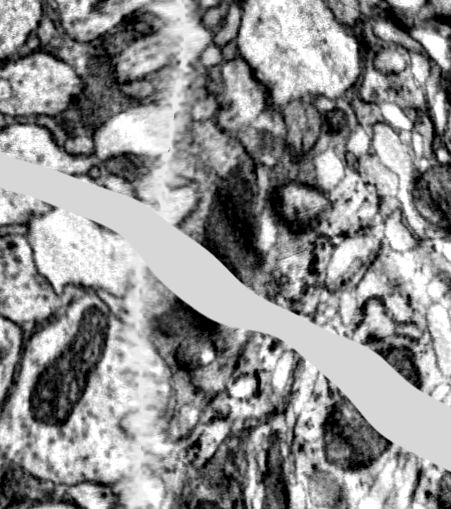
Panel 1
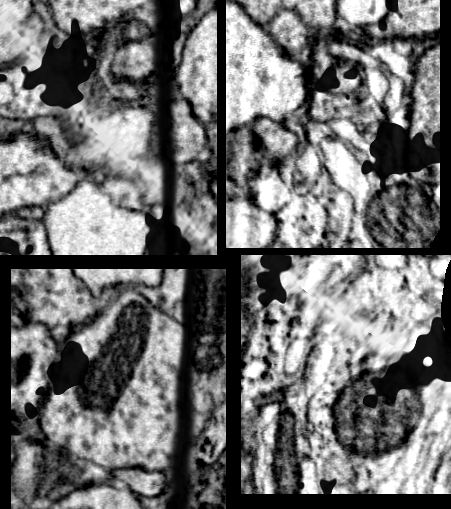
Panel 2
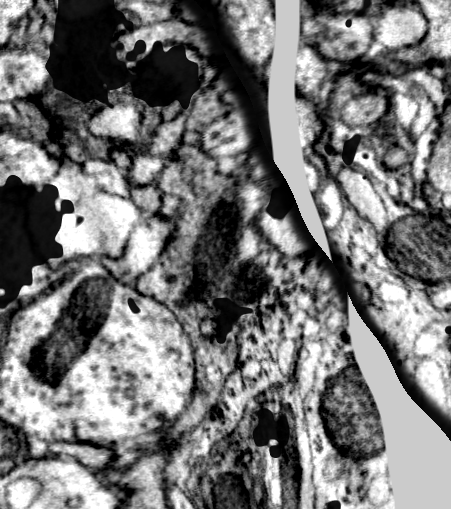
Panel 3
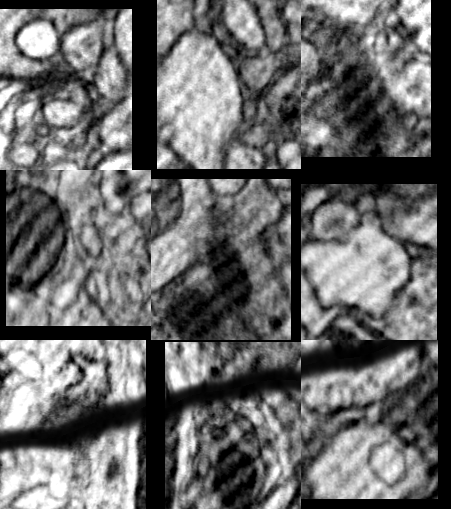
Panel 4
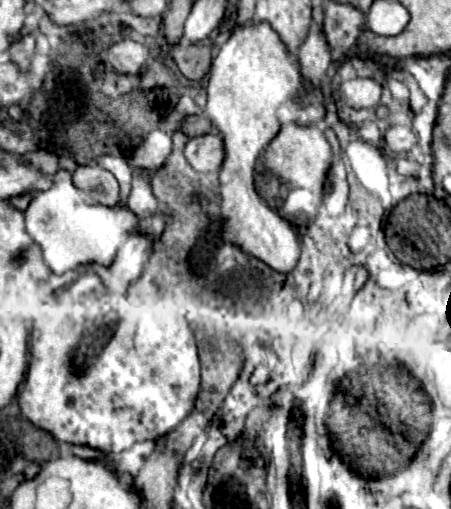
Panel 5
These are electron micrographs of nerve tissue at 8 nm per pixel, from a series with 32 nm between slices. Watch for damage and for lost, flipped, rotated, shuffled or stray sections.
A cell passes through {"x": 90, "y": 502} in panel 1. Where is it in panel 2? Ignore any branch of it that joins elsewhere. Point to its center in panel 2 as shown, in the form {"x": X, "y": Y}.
{"x": 147, "y": 484}

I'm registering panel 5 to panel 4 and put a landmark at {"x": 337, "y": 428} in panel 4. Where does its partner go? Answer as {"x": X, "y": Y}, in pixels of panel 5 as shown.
{"x": 103, "y": 465}

